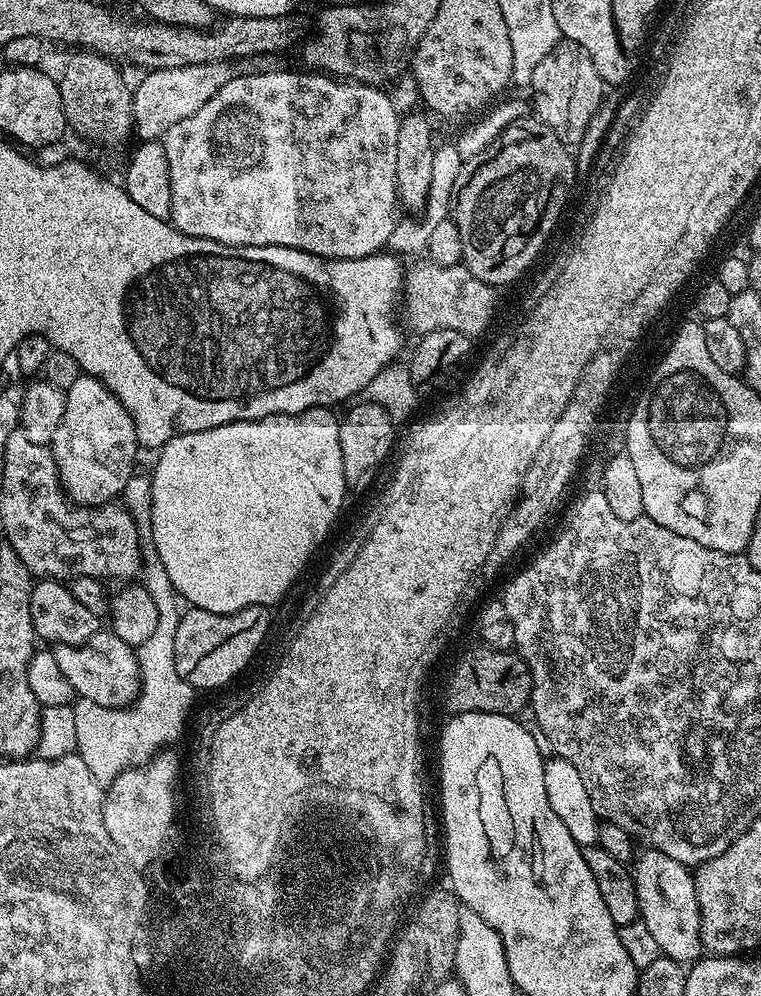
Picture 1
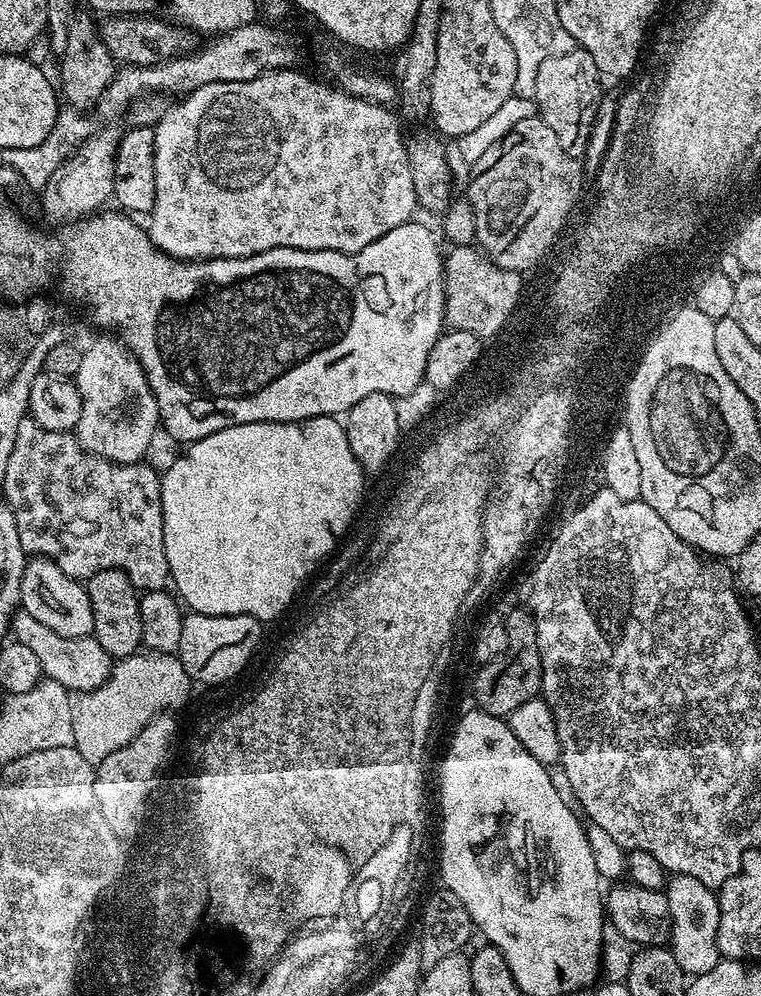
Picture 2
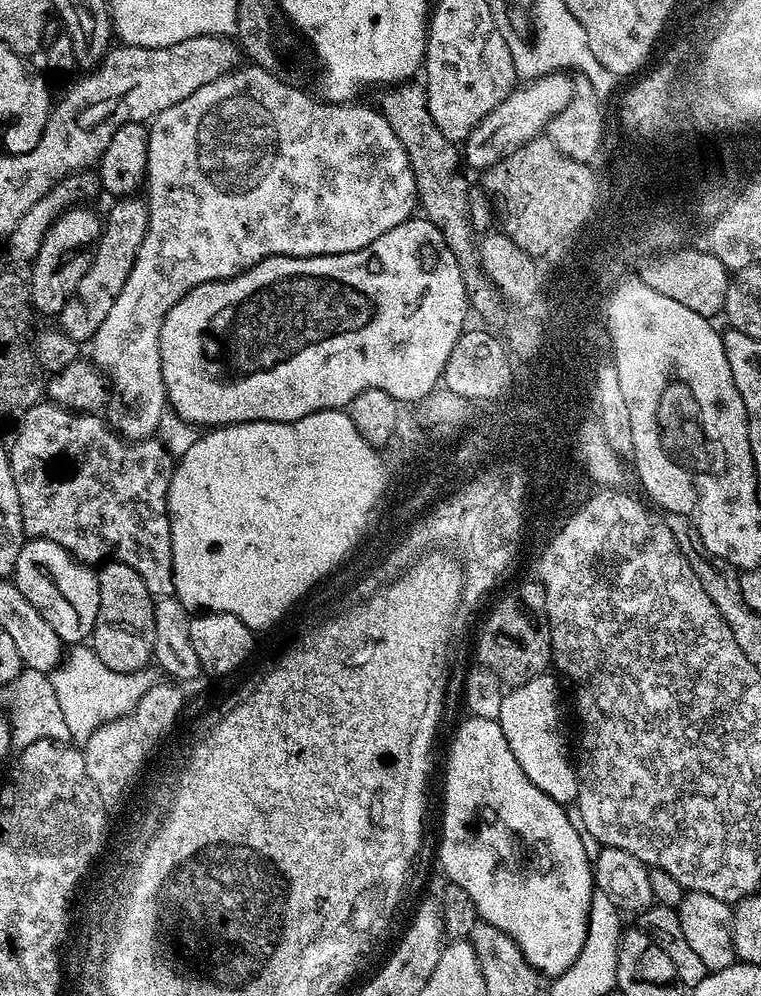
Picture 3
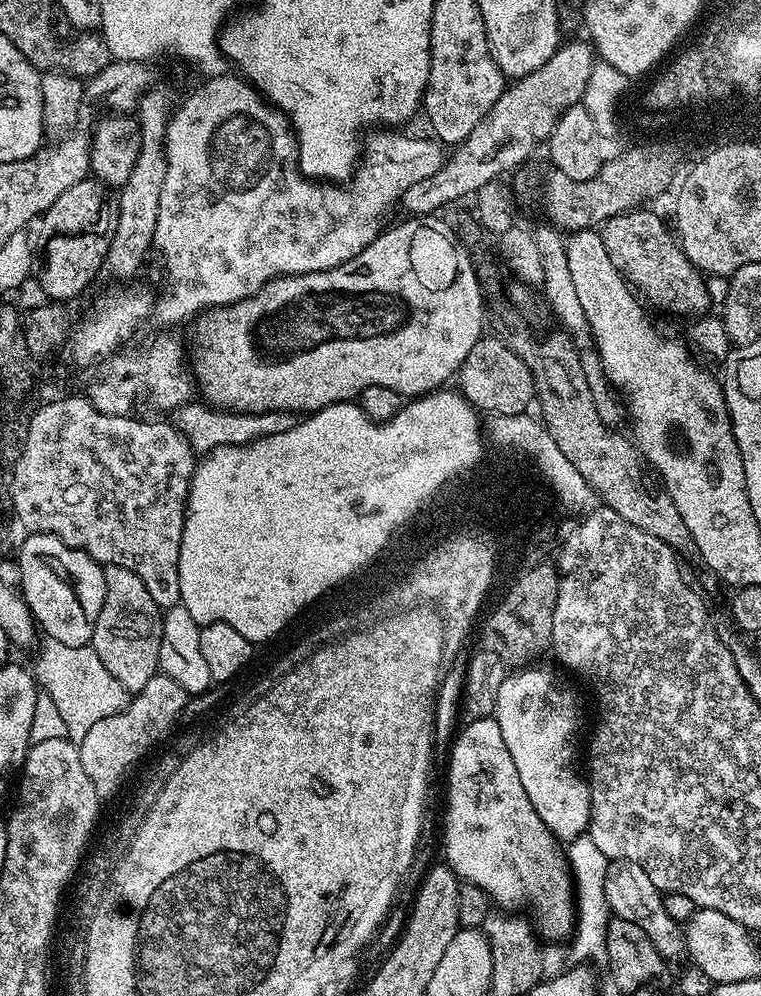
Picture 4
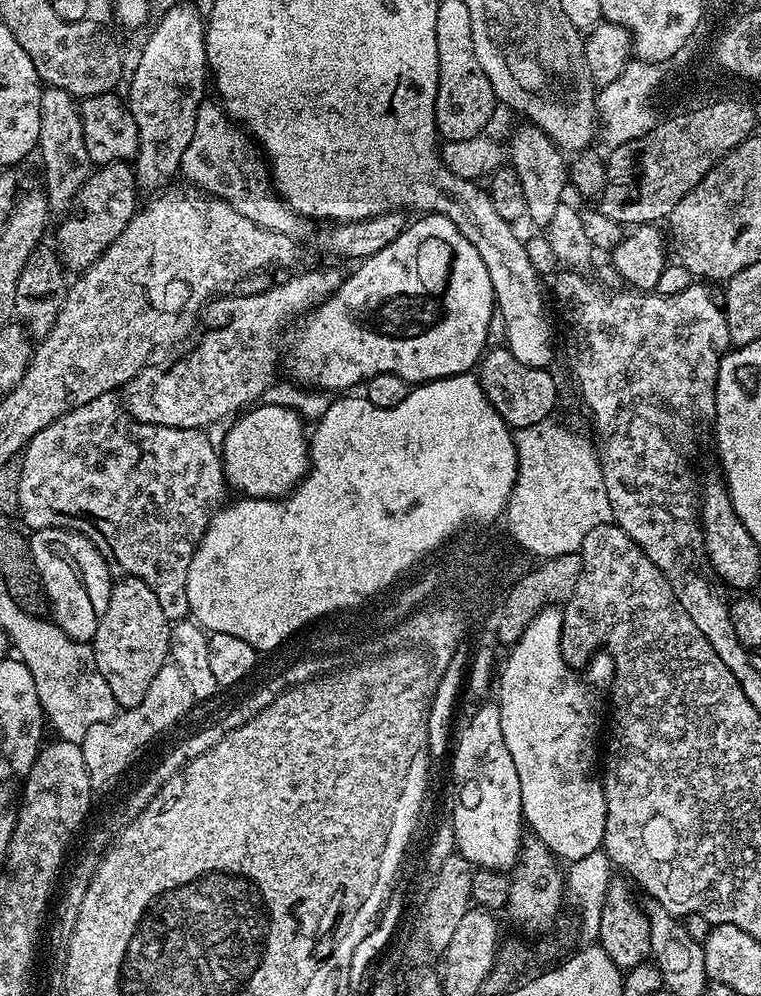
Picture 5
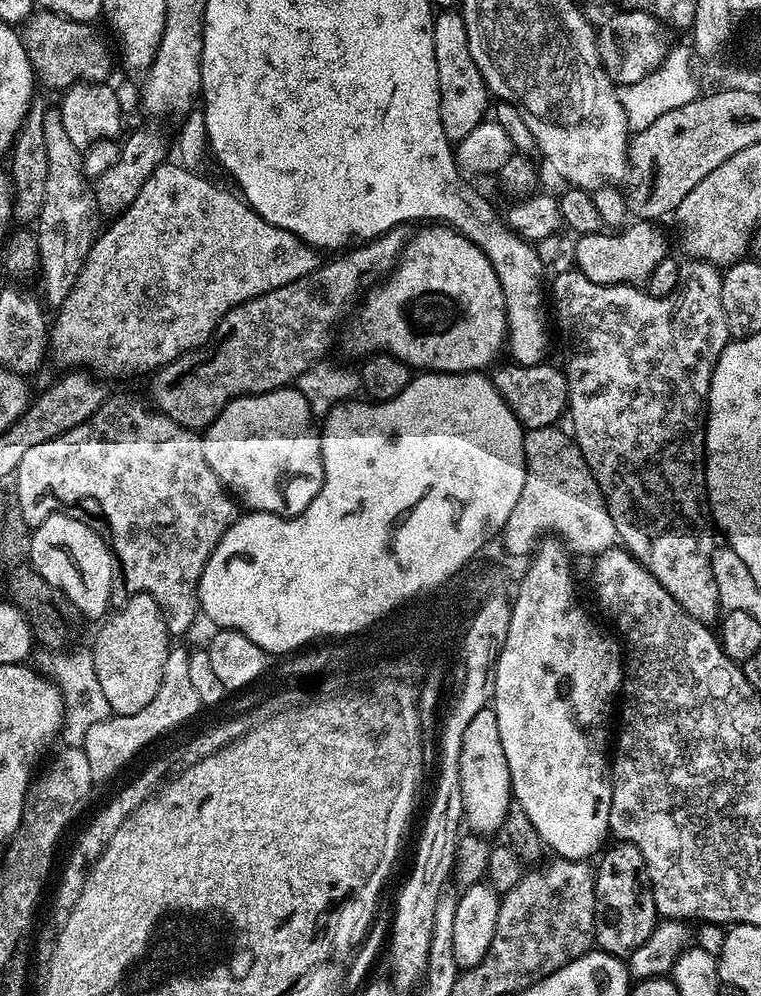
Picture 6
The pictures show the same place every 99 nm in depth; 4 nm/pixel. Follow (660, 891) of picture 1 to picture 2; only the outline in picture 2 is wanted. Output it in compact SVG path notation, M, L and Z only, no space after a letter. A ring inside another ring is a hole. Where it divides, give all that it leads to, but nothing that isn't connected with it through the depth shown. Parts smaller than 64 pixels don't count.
M673 875L663 889L669 900L670 951L689 977L695 978L714 970L722 957L718 950L716 935L718 934L718 902L717 893L698 882L698 878Z

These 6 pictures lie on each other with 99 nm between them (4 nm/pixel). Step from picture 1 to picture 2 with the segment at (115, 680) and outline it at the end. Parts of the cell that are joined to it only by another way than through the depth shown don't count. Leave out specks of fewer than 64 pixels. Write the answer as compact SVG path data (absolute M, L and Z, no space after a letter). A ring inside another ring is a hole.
M23 610L17 611L13 616L10 632L15 643L30 646L30 650L38 658L41 673L47 679L60 683L72 694L92 692L106 683L112 675L114 657L102 648L93 635L66 638L62 634L54 634L54 630L42 626L42 622L30 618L30 614L26 614Z

